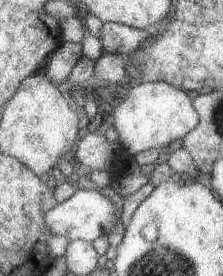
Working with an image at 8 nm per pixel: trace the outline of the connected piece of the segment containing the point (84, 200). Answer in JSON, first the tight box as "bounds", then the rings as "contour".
{"bounds":[43,190,117,242],"contour":[[[77,190],[69,199],[57,203],[45,213],[43,220],[48,229],[60,237],[70,238],[71,240],[84,240],[91,242],[93,239],[106,235],[114,227],[117,215],[116,208],[112,201],[96,190]]]}

